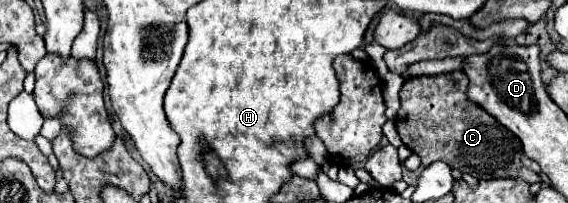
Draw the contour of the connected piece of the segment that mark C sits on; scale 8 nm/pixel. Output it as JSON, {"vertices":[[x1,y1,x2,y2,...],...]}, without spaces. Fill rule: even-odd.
{"vertices":[[463,72,407,78,399,92,401,108,395,118,395,126,403,144,421,158,423,166,429,166,435,160,443,160,451,168,475,174,479,180,521,178,529,184,541,182,539,174,521,164,519,158,523,150,519,138,511,134,503,124,499,124,491,114,487,114,481,106,475,106,475,102,467,98,467,84,469,78],[437,88,441,88,441,96,437,96]]}

